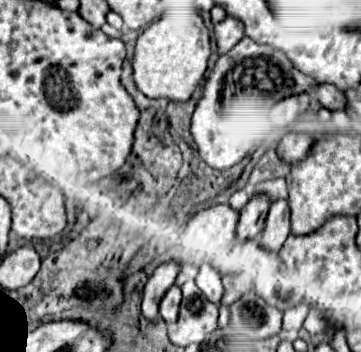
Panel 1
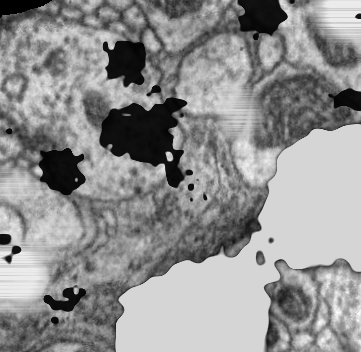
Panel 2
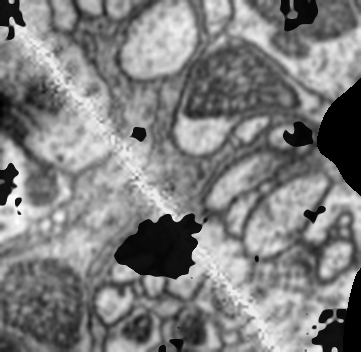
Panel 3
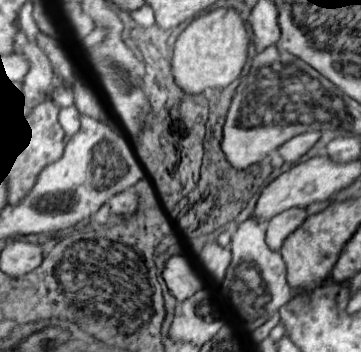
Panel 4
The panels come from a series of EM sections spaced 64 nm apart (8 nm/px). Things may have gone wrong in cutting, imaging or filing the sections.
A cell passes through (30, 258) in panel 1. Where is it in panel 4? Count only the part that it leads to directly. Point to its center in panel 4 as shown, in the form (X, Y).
(21, 258)

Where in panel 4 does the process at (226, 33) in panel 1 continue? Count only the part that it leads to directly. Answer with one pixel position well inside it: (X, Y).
(265, 17)

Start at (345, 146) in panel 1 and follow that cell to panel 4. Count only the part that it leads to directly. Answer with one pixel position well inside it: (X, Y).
(311, 252)

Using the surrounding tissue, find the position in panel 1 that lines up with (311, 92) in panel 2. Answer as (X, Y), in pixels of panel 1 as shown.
(274, 66)

